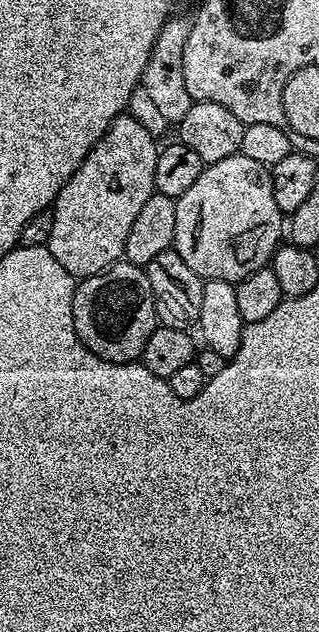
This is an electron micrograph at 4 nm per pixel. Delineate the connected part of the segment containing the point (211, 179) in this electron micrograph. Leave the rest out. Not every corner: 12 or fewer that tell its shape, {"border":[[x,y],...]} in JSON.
{"border":[[240,153],[176,200],[173,250],[238,284],[273,260],[284,212]]}

